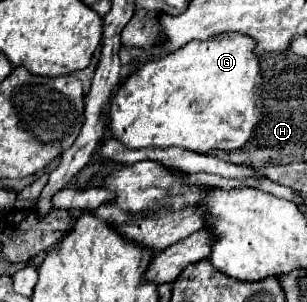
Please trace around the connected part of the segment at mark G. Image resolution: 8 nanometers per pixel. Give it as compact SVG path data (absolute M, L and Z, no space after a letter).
M222 33L206 41L190 41L160 59L134 69L110 99L108 133L126 149L180 147L196 153L242 147L260 119L258 89L262 73L254 55L254 39Z

